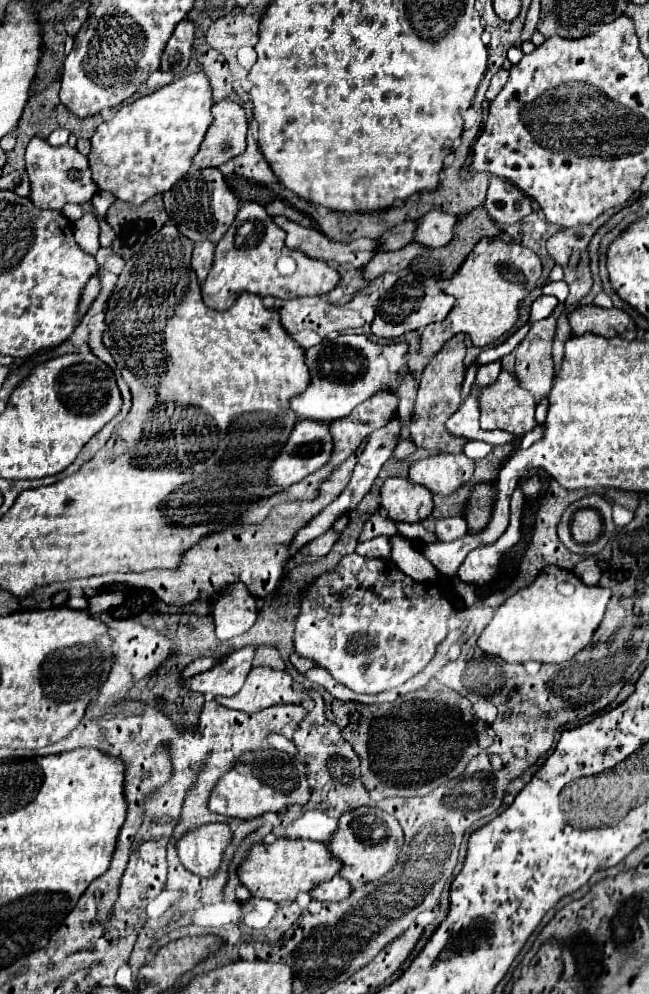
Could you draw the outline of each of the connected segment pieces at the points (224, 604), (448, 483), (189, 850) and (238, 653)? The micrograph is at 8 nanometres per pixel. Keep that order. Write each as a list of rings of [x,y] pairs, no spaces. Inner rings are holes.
[[[242,584],[230,586],[226,592],[220,594],[218,600],[214,600],[212,618],[216,624],[218,640],[232,640],[234,636],[248,632],[254,626],[258,618],[256,598],[248,594]]]
[[[434,454],[430,458],[424,458],[424,460],[416,460],[410,464],[410,480],[414,484],[420,484],[424,488],[428,488],[432,494],[438,494],[438,496],[450,496],[454,494],[456,490],[460,490],[462,486],[468,484],[468,480],[472,480],[472,474],[474,474],[474,462],[464,456],[464,454]]]
[[[226,824],[200,826],[178,842],[178,856],[182,864],[202,876],[212,878],[222,866],[224,850],[232,844],[232,830]]]
[[[246,644],[224,658],[224,664],[184,679],[184,685],[196,692],[212,692],[216,696],[236,696],[244,678],[252,670],[256,644]]]

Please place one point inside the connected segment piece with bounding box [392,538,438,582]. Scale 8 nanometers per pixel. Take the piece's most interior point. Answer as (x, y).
(407, 558)

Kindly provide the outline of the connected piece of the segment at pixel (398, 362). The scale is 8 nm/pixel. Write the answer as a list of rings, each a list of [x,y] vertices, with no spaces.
[[[344,334],[338,336],[336,340],[326,340],[318,346],[312,346],[306,350],[306,364],[310,368],[312,380],[308,390],[298,394],[296,398],[290,400],[290,408],[300,416],[300,418],[312,418],[312,420],[322,420],[322,422],[334,422],[336,418],[348,416],[360,402],[366,402],[380,390],[390,390],[398,396],[398,416],[402,418],[402,428],[408,426],[412,418],[412,406],[416,400],[416,378],[414,372],[408,366],[406,360],[408,354],[408,342],[406,340],[384,340],[384,342],[372,342],[364,334]]]

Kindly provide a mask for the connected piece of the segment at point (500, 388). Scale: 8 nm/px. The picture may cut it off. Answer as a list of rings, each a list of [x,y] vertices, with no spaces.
[[[504,370],[494,384],[490,384],[488,388],[482,388],[478,392],[478,404],[480,404],[480,428],[482,430],[506,430],[522,438],[526,432],[532,432],[536,428],[536,420],[534,420],[536,398],[520,386],[518,376],[512,372]]]

